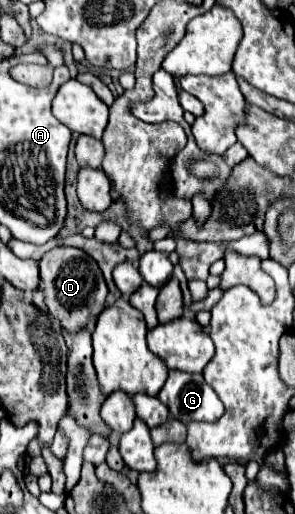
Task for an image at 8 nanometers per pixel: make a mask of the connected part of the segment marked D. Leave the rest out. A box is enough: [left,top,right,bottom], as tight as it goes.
[39,247,107,333]

